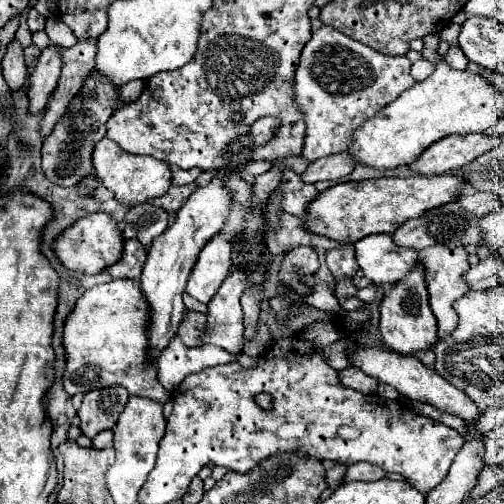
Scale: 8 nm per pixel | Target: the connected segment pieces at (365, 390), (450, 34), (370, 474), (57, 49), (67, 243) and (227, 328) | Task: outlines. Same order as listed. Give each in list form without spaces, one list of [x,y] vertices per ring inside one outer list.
[[[350,366],[350,368],[344,368],[340,372],[340,382],[348,388],[360,391],[363,394],[375,394],[378,388],[378,381],[372,380],[370,376],[366,376],[360,368],[356,366]]]
[[[448,24],[440,32],[440,40],[448,42],[448,46],[456,46],[458,48],[458,34],[460,34],[460,24]]]
[[[358,462],[358,464],[352,464],[348,466],[348,472],[346,472],[346,482],[350,480],[382,480],[386,476],[386,472],[380,468],[380,466],[374,466],[370,462]]]
[[[50,44],[42,50],[38,58],[38,66],[30,76],[28,98],[30,98],[30,112],[38,112],[46,106],[48,96],[54,92],[60,72],[62,72],[62,46]]]
[[[98,212],[92,216],[84,216],[72,228],[64,230],[58,236],[54,250],[66,268],[84,272],[84,274],[100,274],[108,266],[116,264],[116,260],[120,260],[120,256],[124,252],[124,236],[120,236],[118,220],[114,216]]]
[[[230,272],[208,304],[208,330],[212,330],[212,334],[206,334],[202,340],[216,344],[230,354],[242,352],[244,344],[244,312],[240,306],[240,296],[246,288],[244,276],[248,276],[248,272]]]

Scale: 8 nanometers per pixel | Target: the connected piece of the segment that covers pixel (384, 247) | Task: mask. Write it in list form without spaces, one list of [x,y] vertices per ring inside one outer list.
[[[390,234],[366,236],[354,242],[354,248],[360,270],[374,284],[398,284],[402,278],[408,276],[418,260],[416,250],[396,246]]]

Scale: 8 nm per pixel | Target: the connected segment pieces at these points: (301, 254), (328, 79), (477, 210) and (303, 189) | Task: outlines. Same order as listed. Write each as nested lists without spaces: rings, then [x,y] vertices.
[[[296,246],[290,250],[282,262],[282,270],[279,272],[281,284],[289,285],[302,297],[308,295],[308,289],[301,283],[302,274],[314,274],[318,270],[318,254],[312,246]]]
[[[330,26],[314,30],[310,42],[302,50],[294,76],[296,102],[308,126],[302,156],[312,162],[348,150],[352,132],[356,132],[364,120],[372,118],[384,104],[390,104],[416,84],[410,76],[410,66],[412,62],[408,56],[384,56]]]
[[[468,192],[468,194],[462,194],[458,198],[458,202],[464,204],[464,208],[476,216],[484,216],[484,214],[496,212],[496,208],[500,208],[500,202],[490,192]]]
[[[286,170],[282,174],[282,210],[298,218],[308,214],[308,204],[318,196],[318,190],[312,184],[304,184],[298,174]]]

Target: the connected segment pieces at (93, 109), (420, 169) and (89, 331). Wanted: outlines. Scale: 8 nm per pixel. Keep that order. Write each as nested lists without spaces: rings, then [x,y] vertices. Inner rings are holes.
[[[92,72],[80,92],[70,100],[66,114],[56,122],[54,130],[44,138],[42,146],[42,170],[46,178],[58,186],[76,186],[86,176],[92,176],[96,170],[92,168],[92,152],[96,142],[106,136],[106,122],[114,112],[114,104],[118,102],[120,86],[110,84],[110,80]]]
[[[472,134],[472,136],[446,136],[444,140],[438,140],[416,160],[416,164],[410,164],[412,174],[420,176],[432,176],[432,174],[444,174],[450,170],[460,170],[466,164],[470,164],[480,154],[488,152],[500,142],[498,136],[488,134]]]
[[[112,280],[90,288],[80,296],[64,326],[66,374],[64,390],[74,396],[112,384],[124,386],[130,394],[166,402],[168,392],[156,378],[156,366],[148,360],[148,326],[152,324],[152,308],[144,300],[144,292],[136,280]]]

